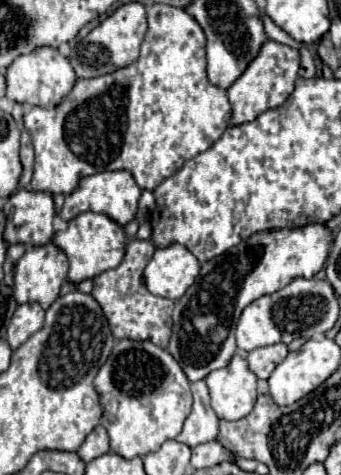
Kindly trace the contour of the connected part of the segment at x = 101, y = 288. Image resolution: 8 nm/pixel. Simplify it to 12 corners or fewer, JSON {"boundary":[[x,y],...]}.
{"boundary":[[131,239],[121,263],[93,279],[117,339],[167,347],[173,301],[151,295],[151,241]]}

